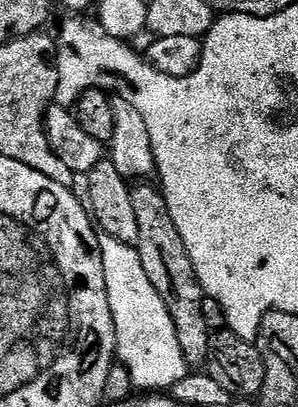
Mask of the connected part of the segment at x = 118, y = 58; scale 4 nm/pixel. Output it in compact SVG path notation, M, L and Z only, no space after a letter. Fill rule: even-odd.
M68 16L64 22L64 47L59 47L58 62L62 67L62 86L72 100L79 99L81 94L93 89L104 78L104 74L117 74L121 83L127 84L129 74L134 70L145 69L143 57L132 54L127 41L115 38L102 28L102 24L92 16Z

